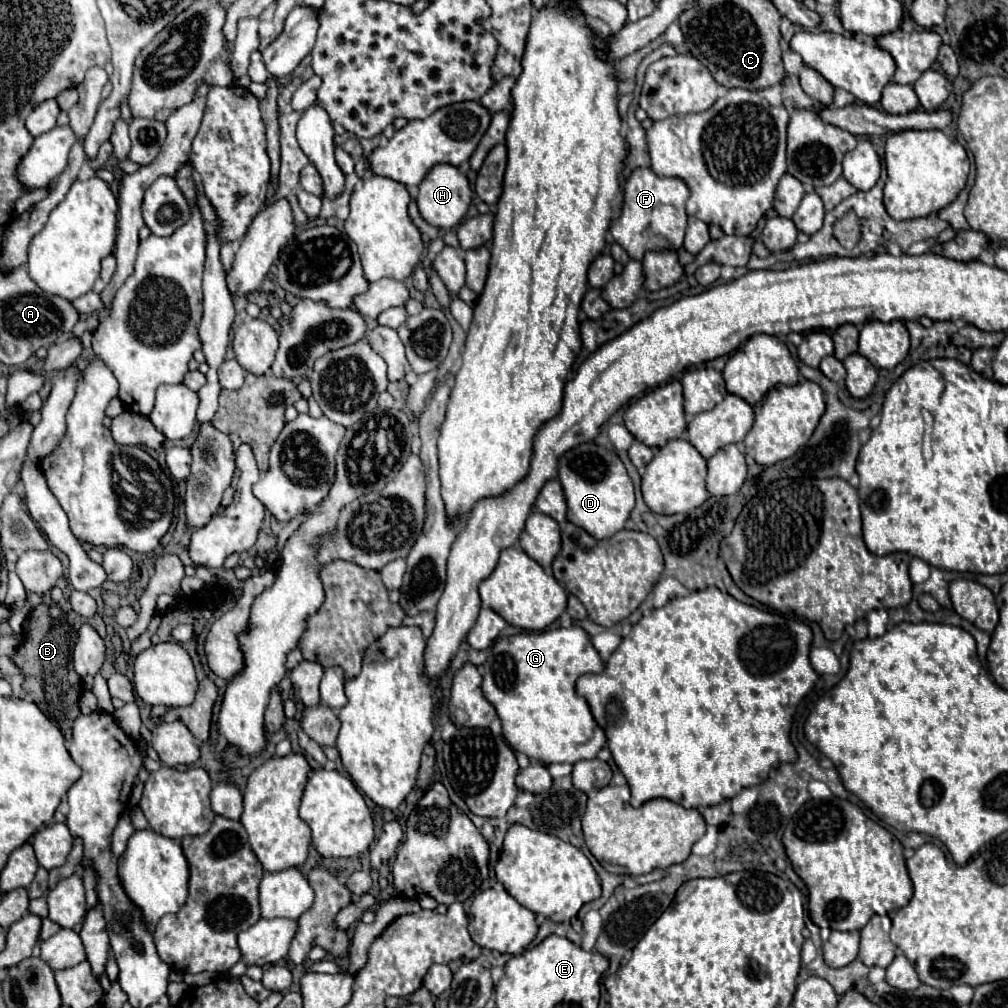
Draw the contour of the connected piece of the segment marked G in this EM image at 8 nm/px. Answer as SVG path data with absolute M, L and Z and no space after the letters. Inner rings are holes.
M571 626L499 638L491 646L491 654L483 668L483 694L495 706L503 726L503 736L515 752L523 752L527 754L527 758L541 760L547 766L553 762L575 764L585 758L595 758L597 752L603 748L605 732L593 720L587 702L575 692L575 682L579 676L597 674L603 670L603 662L583 628Z

